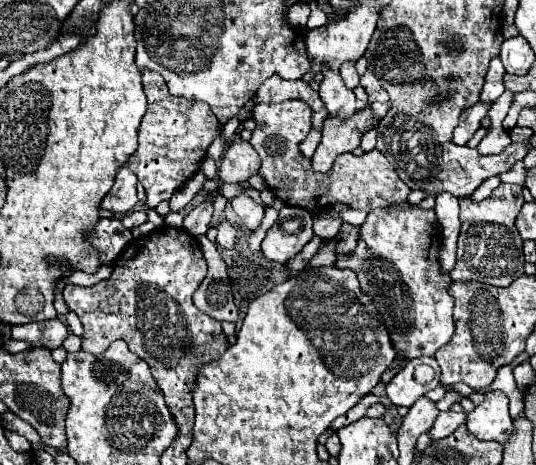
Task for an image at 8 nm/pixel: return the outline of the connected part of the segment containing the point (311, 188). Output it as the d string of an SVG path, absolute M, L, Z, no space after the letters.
M290 100L282 104L256 104L252 118L256 120L256 128L252 130L250 144L262 158L258 174L264 178L274 196L288 206L298 206L314 214L326 210L326 206L340 202L356 210L374 210L402 202L410 194L410 188L398 178L396 170L380 150L370 150L362 156L342 154L342 158L334 162L330 172L314 172L310 158L304 158L298 148L312 128L312 110L302 100Z

